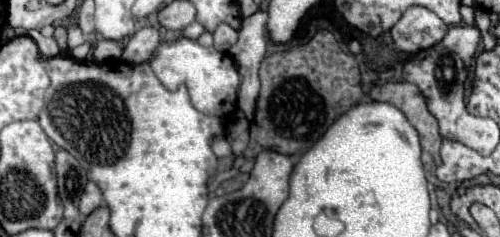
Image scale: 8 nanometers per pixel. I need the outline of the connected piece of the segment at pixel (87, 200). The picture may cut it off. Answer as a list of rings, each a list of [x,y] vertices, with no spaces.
[[[89,181],[87,187],[85,187],[85,193],[83,193],[83,197],[81,197],[79,209],[81,209],[83,215],[89,215],[89,213],[95,211],[99,205],[103,205],[101,191],[99,191],[99,187],[97,187],[93,181]]]

